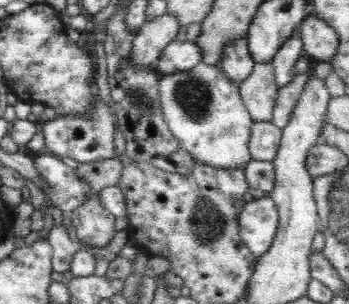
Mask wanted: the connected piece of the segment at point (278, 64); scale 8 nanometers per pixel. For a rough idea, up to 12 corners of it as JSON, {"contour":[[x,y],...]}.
{"contour":[[300,26],[280,46],[271,62],[278,88],[299,74],[304,55]]}

